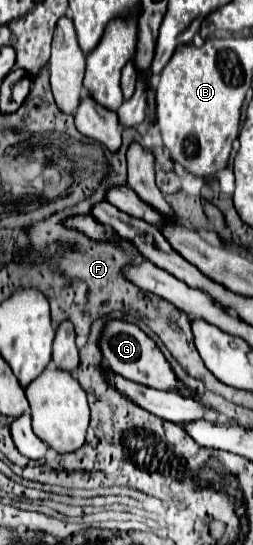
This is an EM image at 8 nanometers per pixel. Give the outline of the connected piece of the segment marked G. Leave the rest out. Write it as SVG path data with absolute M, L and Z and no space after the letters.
M110 320L104 328L104 334L100 338L100 348L102 354L112 368L112 372L126 376L128 380L134 380L138 384L144 384L148 388L156 390L176 390L182 396L190 396L190 390L186 390L174 376L170 364L162 356L162 352L156 348L156 344L134 324L120 322L120 320Z

